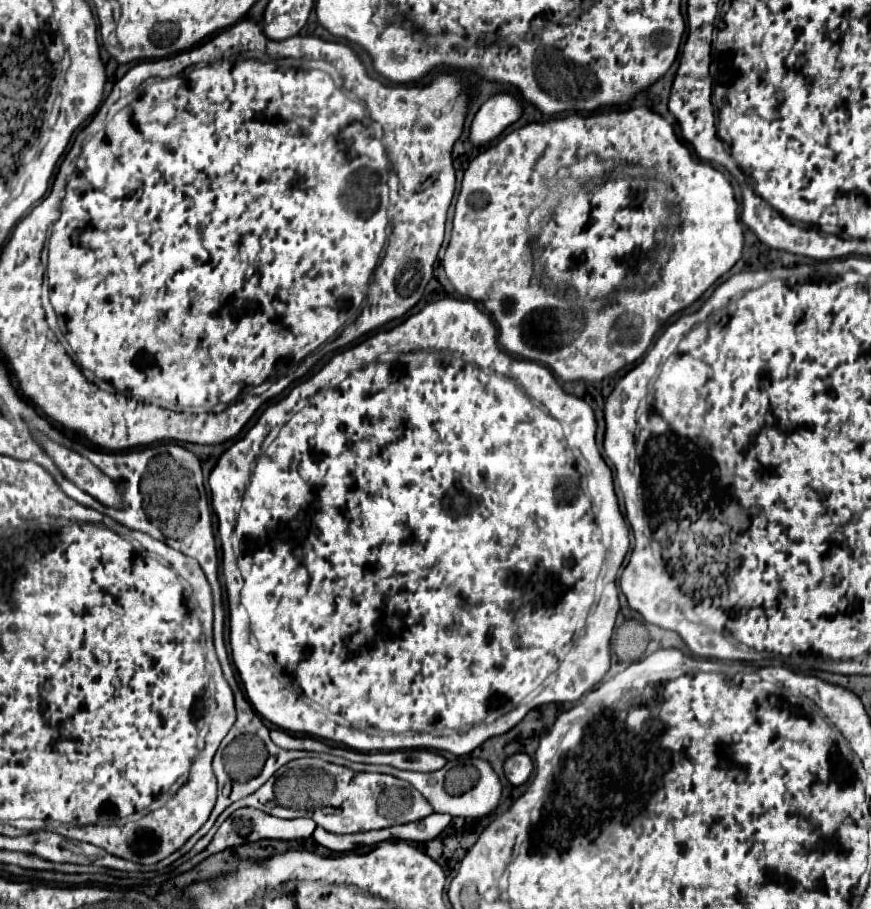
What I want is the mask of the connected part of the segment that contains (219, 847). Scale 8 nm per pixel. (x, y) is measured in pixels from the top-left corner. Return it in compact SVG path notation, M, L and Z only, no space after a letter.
M245 807L245 809L237 809L231 817L227 817L221 827L217 829L215 837L211 839L211 843L207 845L205 851L201 851L199 855L195 855L191 861L189 861L189 867L195 867L199 861L207 859L209 855L213 853L219 853L219 851L225 851L229 847L237 847L237 845L243 845L243 843L253 843L253 841L261 841L261 839L283 839L283 841L293 841L293 839L307 839L311 837L311 833L315 831L315 821L311 819L277 819L269 813L263 813L259 809L251 809L251 807Z

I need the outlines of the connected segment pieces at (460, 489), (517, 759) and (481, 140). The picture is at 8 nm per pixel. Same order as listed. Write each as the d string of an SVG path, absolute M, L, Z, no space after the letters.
M441 299L435 303L427 303L419 313L407 317L403 323L395 325L389 331L379 331L365 339L363 343L349 347L341 353L335 353L317 373L313 373L307 381L295 385L287 397L279 399L271 407L267 407L261 415L261 423L255 423L241 439L237 439L215 463L211 475L209 475L209 487L211 487L211 505L219 521L219 539L221 539L221 551L223 551L223 579L227 589L227 603L229 603L229 645L231 645L231 658L235 669L239 671L239 679L243 683L245 695L249 697L251 705L259 715L263 715L269 723L281 727L289 733L309 733L323 739L333 739L337 743L343 743L357 751L397 751L397 749L437 749L447 751L453 755L467 755L475 747L479 747L489 737L507 733L511 727L515 727L525 713L545 703L565 703L565 701L577 701L581 695L589 693L611 665L611 651L609 641L615 627L615 617L619 611L619 593L615 587L617 571L623 563L623 557L629 549L629 529L623 521L623 515L619 513L617 497L613 491L613 477L611 469L605 463L605 459L599 455L595 445L595 415L593 409L579 399L577 395L565 393L563 387L555 381L551 371L543 365L525 359L515 359L507 351L497 347L495 339L495 325L489 319L487 313L483 313L473 301L459 301L459 299Z
M515 753L505 761L505 777L511 785L523 785L533 771L533 761L525 753Z
M497 93L487 99L473 117L469 127L469 143L483 147L497 139L507 125L521 117L521 105L509 93Z

